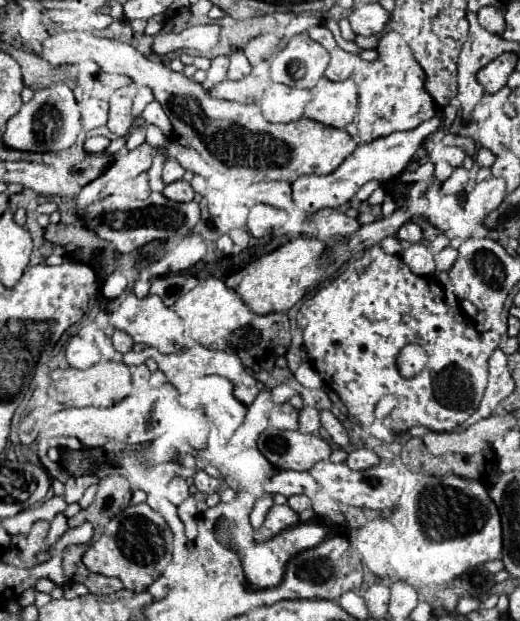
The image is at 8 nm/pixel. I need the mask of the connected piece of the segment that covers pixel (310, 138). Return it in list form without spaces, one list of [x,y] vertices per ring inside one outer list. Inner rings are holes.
[[[58,32],[44,40],[42,46],[42,56],[54,66],[94,60],[108,74],[124,74],[132,80],[140,80],[140,84],[150,88],[154,98],[162,104],[172,122],[172,136],[178,144],[192,148],[204,146],[214,158],[228,166],[256,170],[256,180],[294,182],[304,174],[330,174],[358,146],[346,130],[326,128],[310,118],[300,118],[288,124],[272,124],[266,122],[256,104],[216,100],[202,84],[186,78],[182,72],[170,70],[162,62],[148,60],[134,46],[120,40],[100,38],[92,32]]]

